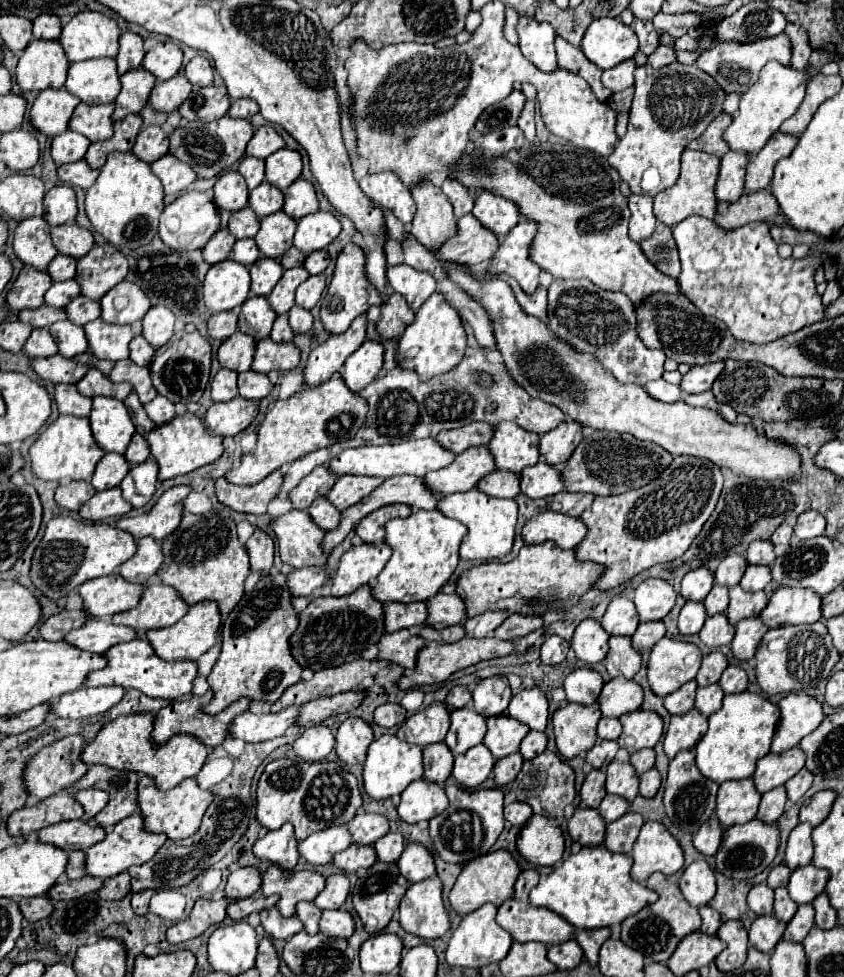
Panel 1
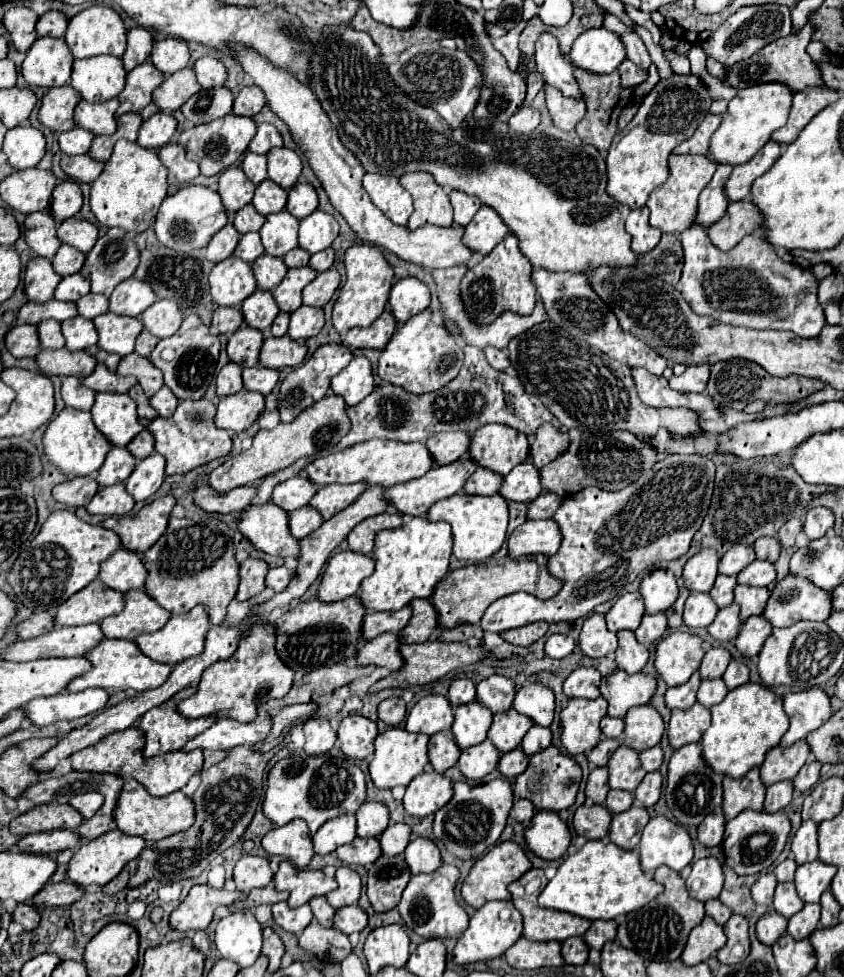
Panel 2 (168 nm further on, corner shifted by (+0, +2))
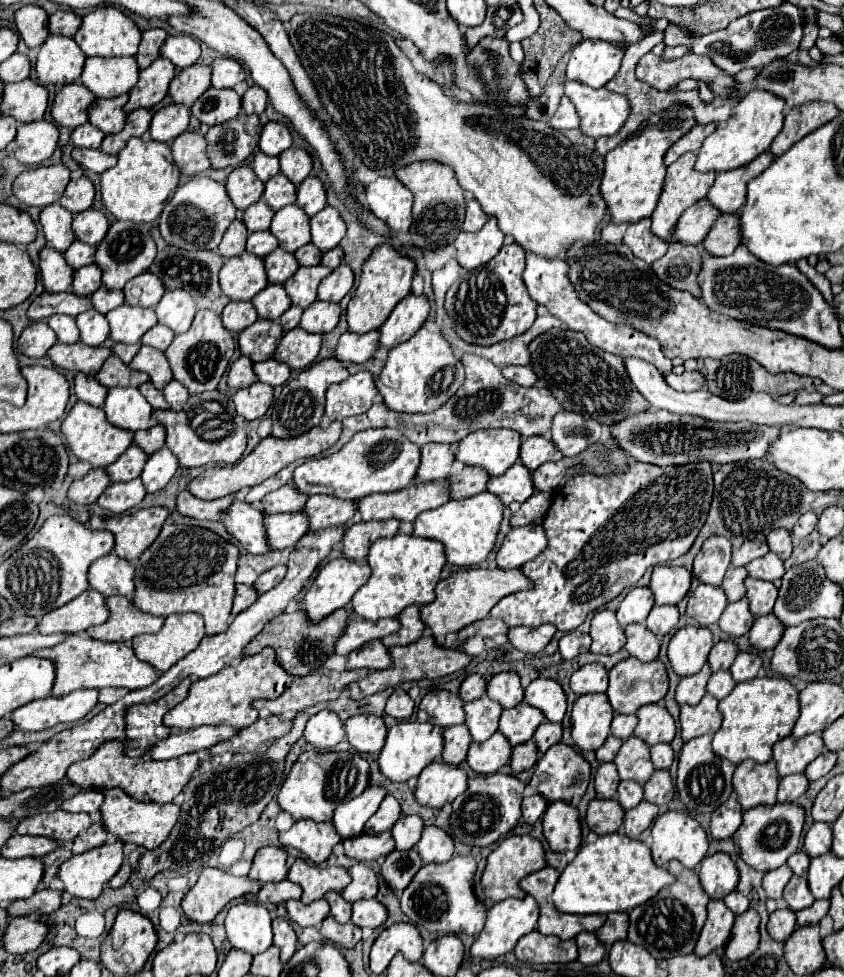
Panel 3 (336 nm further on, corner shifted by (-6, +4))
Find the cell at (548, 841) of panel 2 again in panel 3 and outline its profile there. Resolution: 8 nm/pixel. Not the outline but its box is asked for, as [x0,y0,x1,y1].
[541,802,581,852]

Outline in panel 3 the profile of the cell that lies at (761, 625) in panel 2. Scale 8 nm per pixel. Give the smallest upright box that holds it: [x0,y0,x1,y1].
[749,614,785,650]

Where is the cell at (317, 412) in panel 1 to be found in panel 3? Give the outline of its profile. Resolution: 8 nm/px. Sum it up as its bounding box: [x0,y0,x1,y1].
[189,420,343,500]

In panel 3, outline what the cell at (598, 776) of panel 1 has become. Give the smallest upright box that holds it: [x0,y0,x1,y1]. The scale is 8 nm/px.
[595,762,619,798]

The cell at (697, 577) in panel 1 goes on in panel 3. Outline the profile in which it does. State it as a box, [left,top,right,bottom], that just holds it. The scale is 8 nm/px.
[693,536,731,586]

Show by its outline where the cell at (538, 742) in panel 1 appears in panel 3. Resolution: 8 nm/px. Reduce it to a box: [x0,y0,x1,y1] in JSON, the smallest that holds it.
[533,722,561,756]

